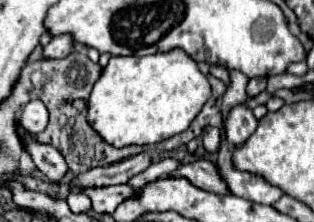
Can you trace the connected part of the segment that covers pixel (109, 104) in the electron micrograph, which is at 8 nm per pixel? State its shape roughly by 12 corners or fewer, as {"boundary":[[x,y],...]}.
{"boundary":[[183,50],[113,56],[87,122],[111,146],[185,132],[211,84]]}

